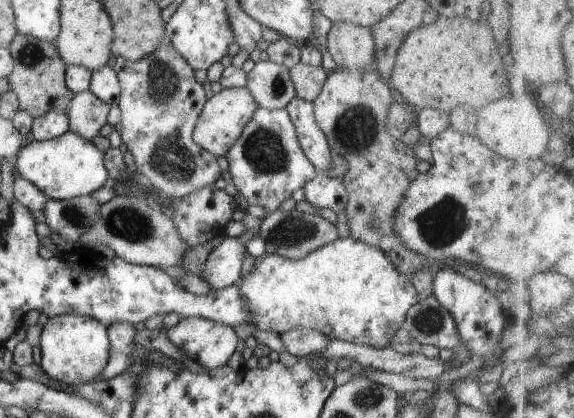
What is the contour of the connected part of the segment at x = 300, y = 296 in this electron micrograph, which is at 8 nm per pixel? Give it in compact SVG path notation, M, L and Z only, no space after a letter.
M351 236L337 238L301 259L264 253L255 259L254 268L239 279L237 286L243 299L249 303L251 321L256 330L281 335L295 328L314 329L329 339L337 338L373 349L385 349L390 345L393 335L402 327L409 308L419 301L413 282L393 267L393 262L381 249L355 241Z

